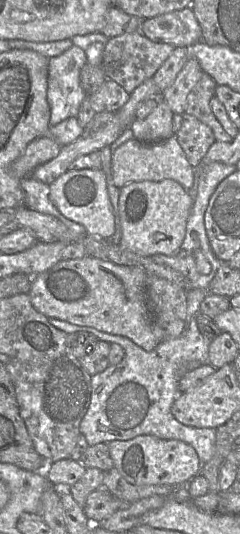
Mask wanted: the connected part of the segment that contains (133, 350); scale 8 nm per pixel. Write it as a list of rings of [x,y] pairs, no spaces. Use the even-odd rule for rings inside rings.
[[[187,316],[186,329],[181,336],[163,340],[150,352],[124,336],[108,334],[93,327],[78,326],[59,319],[48,319],[55,328],[67,334],[87,332],[109,344],[119,344],[125,351],[119,364],[110,365],[103,372],[92,376],[91,401],[80,424],[80,433],[85,436],[89,446],[152,435],[163,440],[180,440],[189,444],[197,452],[202,465],[213,457],[216,429],[186,426],[180,423],[171,411],[174,401],[181,393],[179,380],[187,373],[187,366],[190,363],[208,364],[211,340],[199,331],[196,318],[188,321]]]

